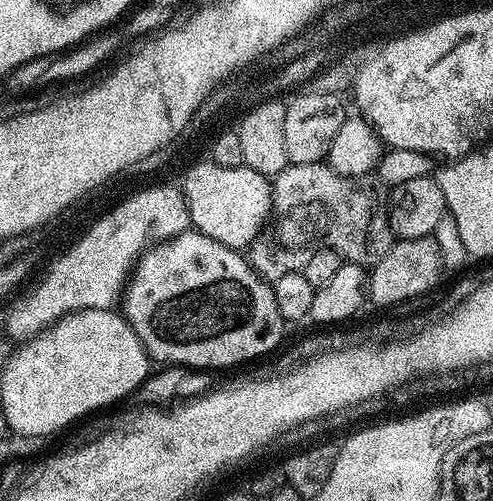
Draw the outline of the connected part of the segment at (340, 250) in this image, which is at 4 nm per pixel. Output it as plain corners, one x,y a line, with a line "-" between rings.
326,162
310,163
309,165
297,165
296,163
288,165
281,174
274,176
273,186
271,189
271,209
273,214
270,216
269,225
264,226
259,232
259,236
255,238
255,242
249,248
249,262
255,268
256,273
262,275
268,281
274,281
277,277
285,277
285,273
293,273
294,271
302,271
305,265
309,265
309,257
314,251
322,251
330,249
339,254
340,260
356,263
357,266
370,269
375,266
377,261
381,261
381,257
385,257
385,253
389,253
393,242
393,232
391,229
391,213
389,210
389,191
384,184
378,181
372,181
367,177
356,177
353,175
339,175

